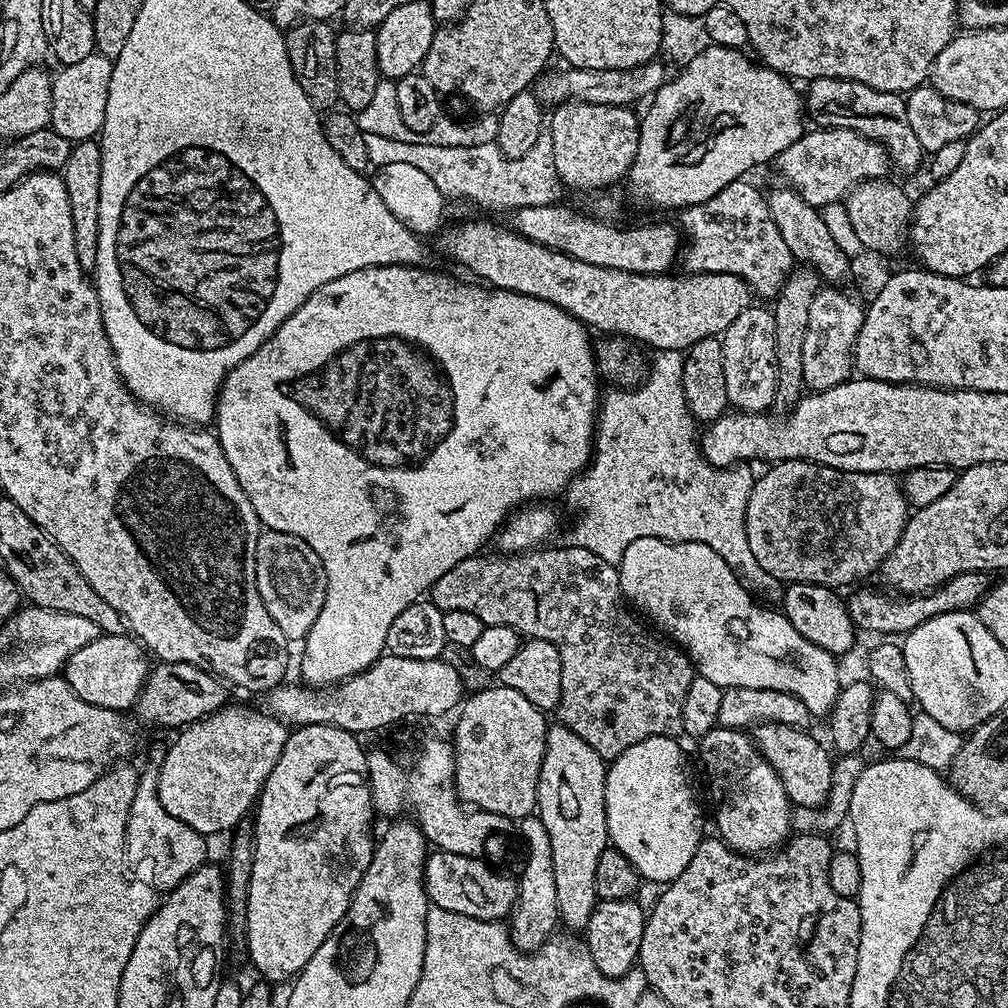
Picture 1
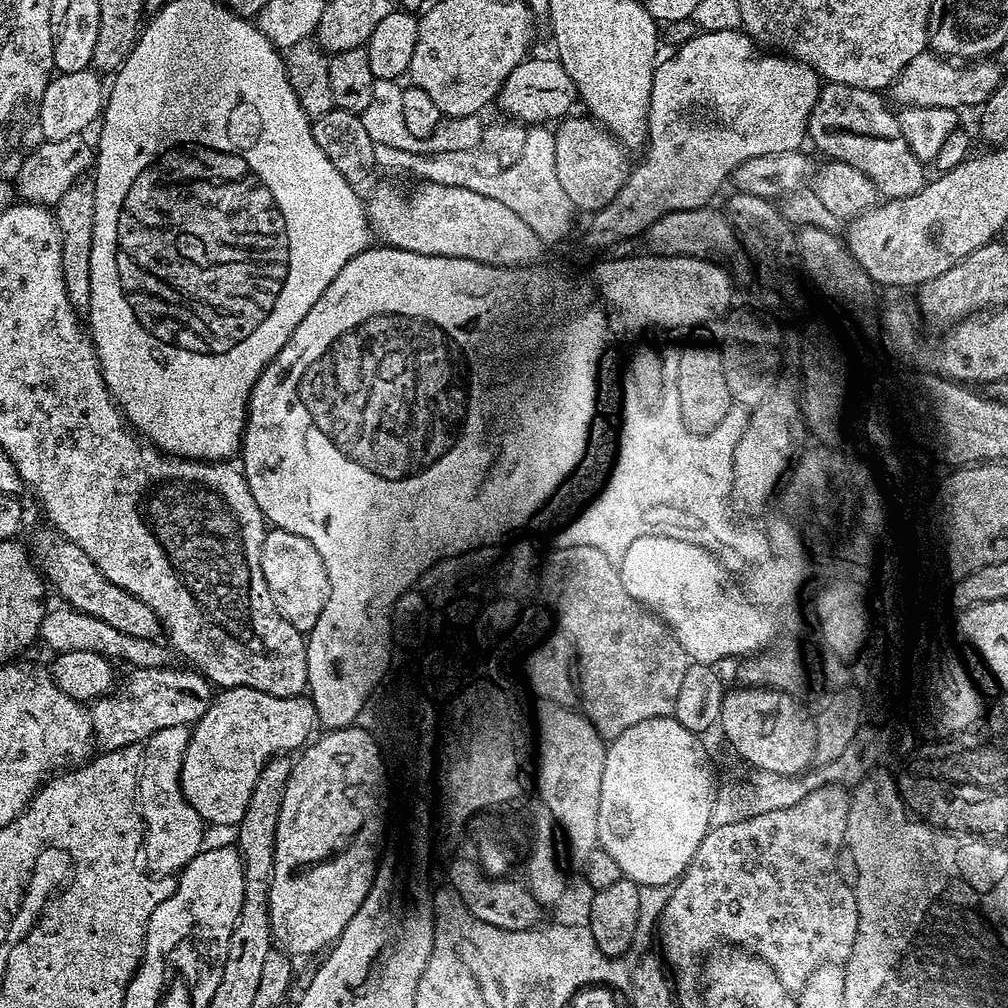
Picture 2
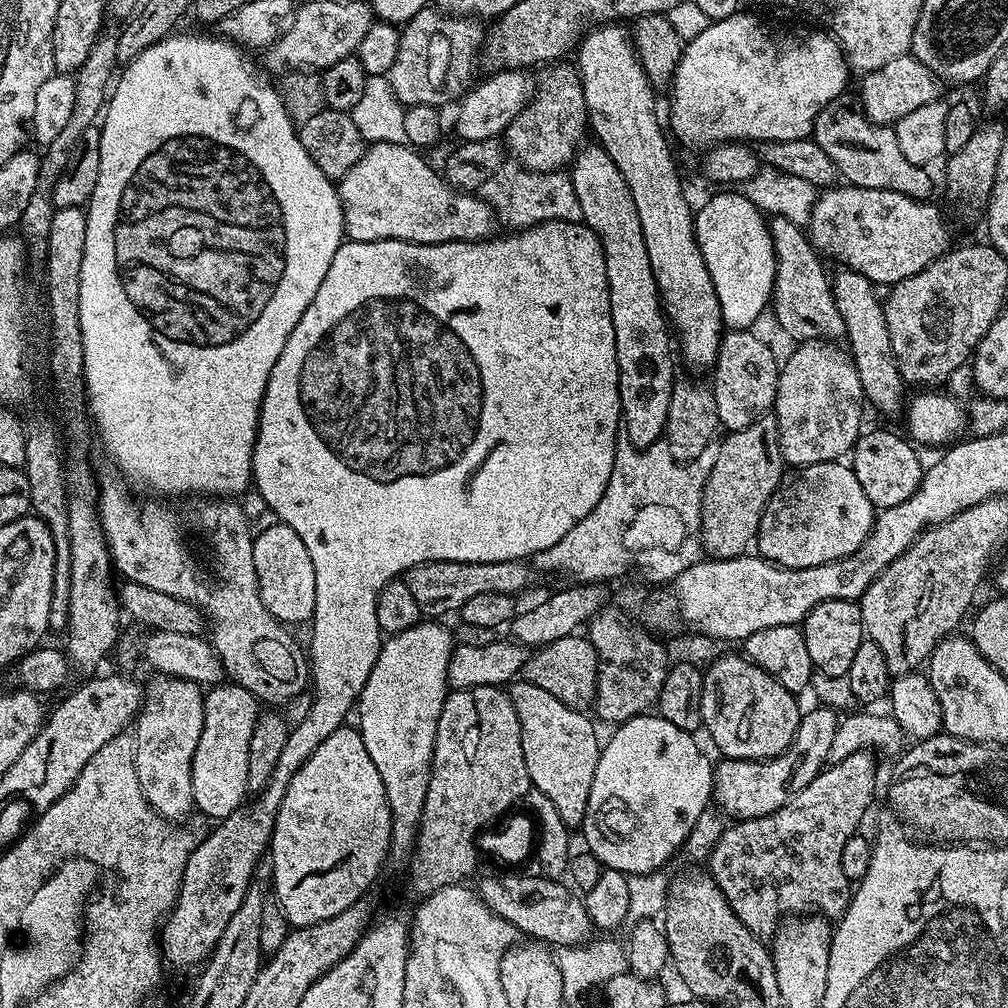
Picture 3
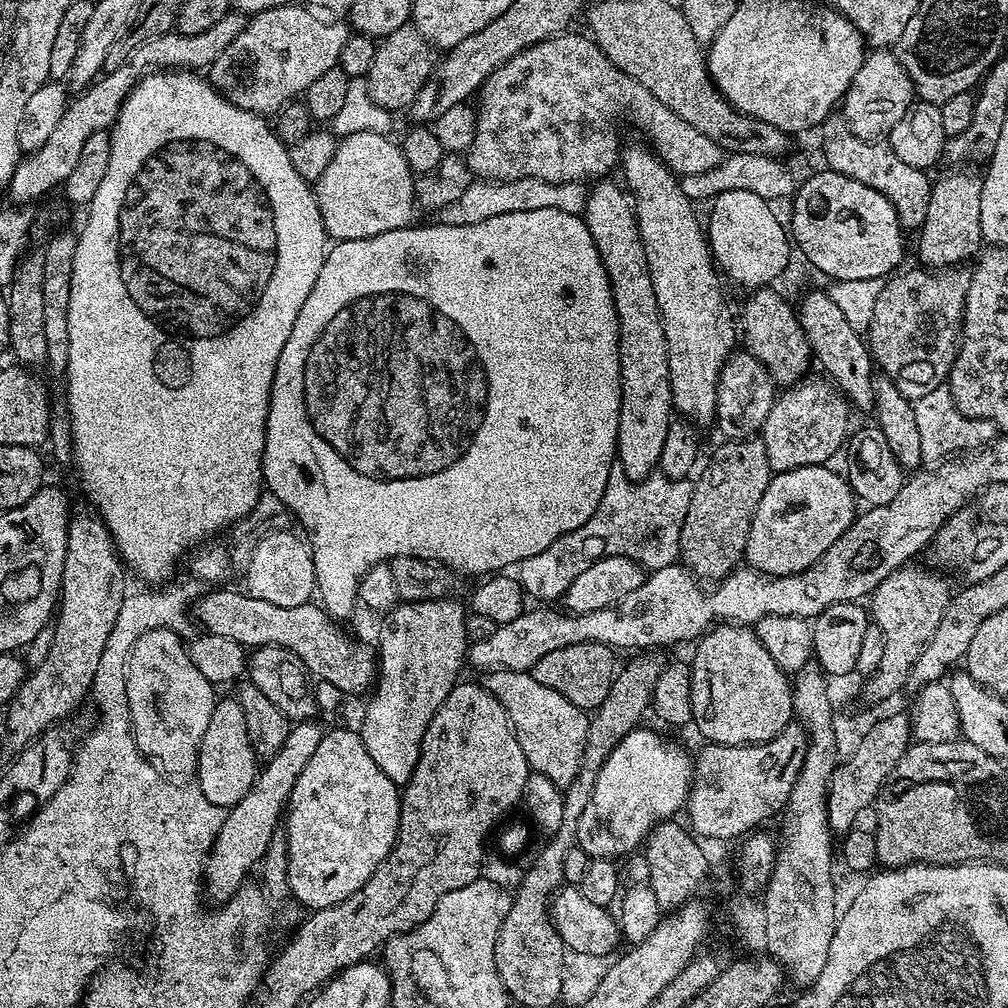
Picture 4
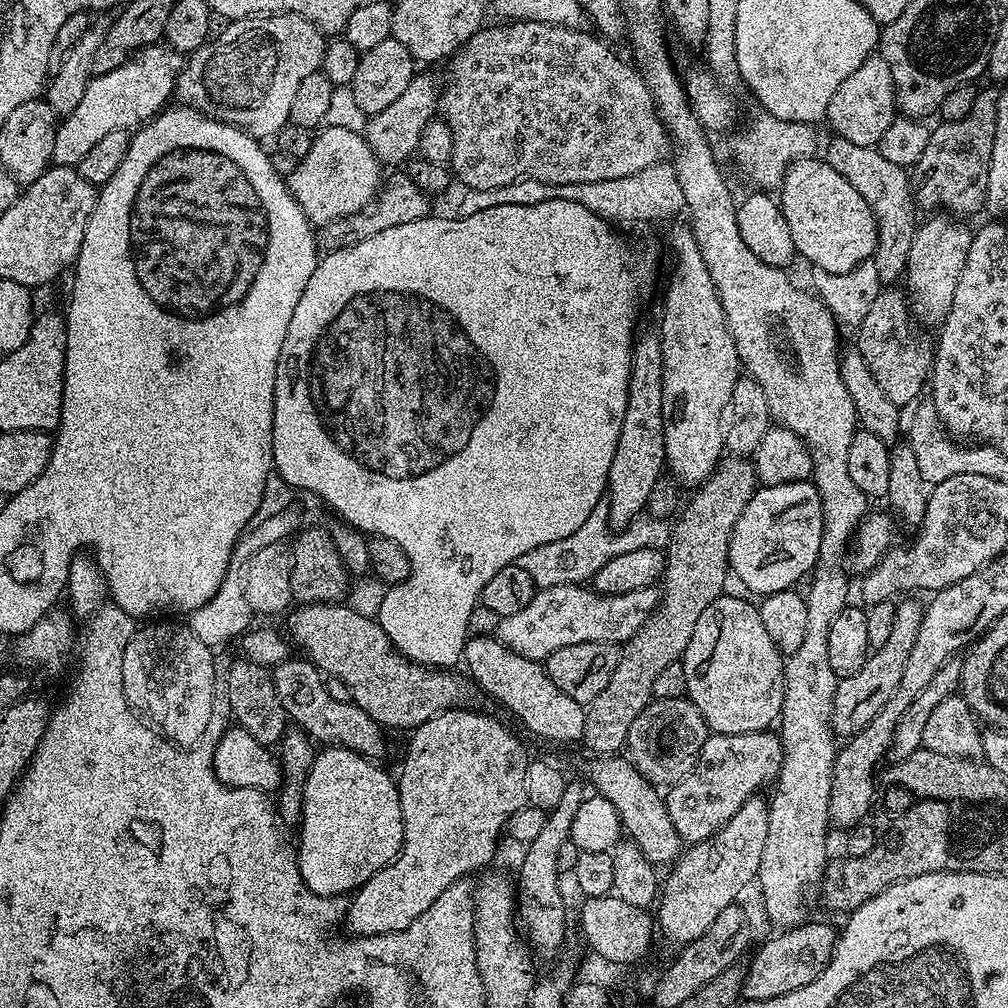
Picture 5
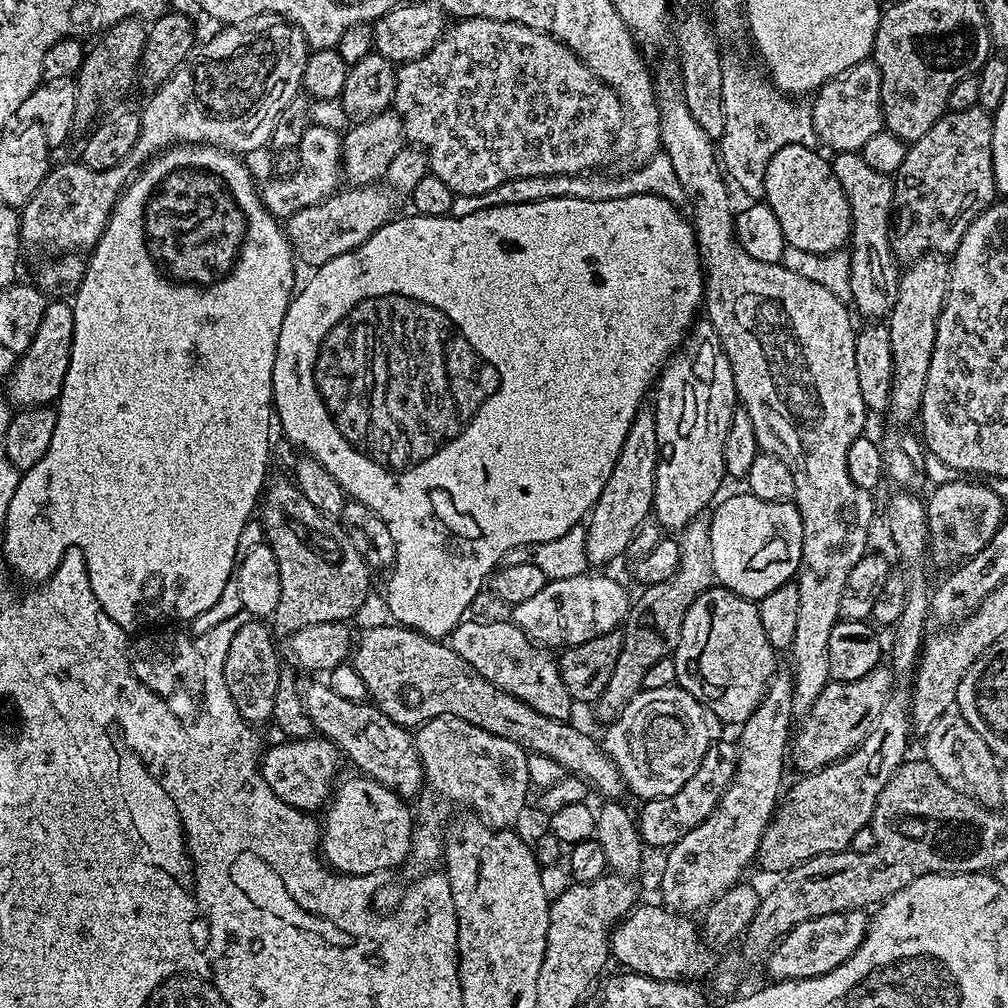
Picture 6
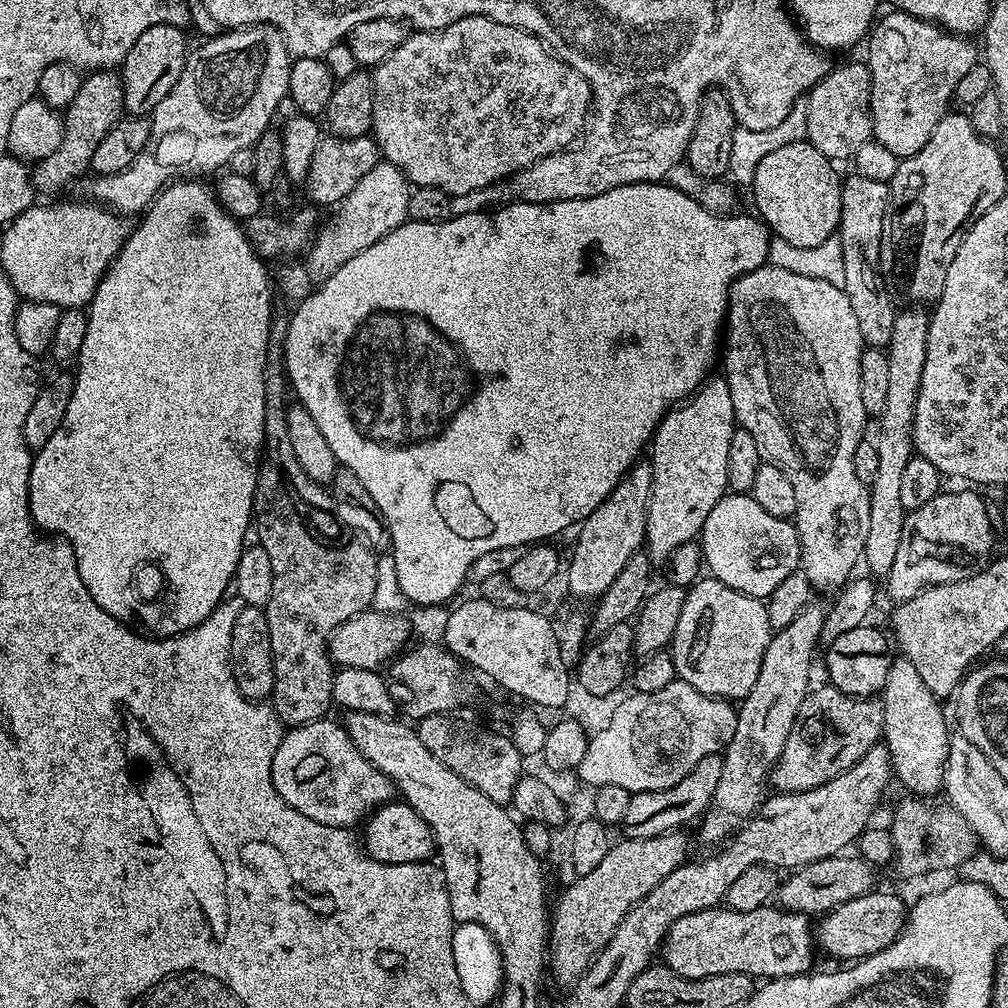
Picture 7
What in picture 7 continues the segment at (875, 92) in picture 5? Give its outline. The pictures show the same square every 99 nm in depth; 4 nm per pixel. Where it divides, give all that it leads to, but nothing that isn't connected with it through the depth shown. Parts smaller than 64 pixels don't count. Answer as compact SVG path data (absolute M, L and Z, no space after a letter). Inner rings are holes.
M867 63L840 64L829 70L806 94L808 105L802 108L802 132L808 143L814 145L827 160L851 161L862 142L873 139L872 111L868 105L868 92L872 89Z

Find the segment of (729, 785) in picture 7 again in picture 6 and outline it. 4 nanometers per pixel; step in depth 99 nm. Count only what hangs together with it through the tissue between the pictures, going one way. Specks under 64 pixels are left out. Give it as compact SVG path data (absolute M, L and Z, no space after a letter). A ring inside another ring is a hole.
M780 670L777 671L776 675L772 677L772 680L768 684L768 689L764 695L764 701L758 706L758 710L754 714L750 714L748 721L739 729L740 740L738 739L738 755L736 757L736 777L732 779L732 784L725 790L722 794L722 798L718 802L718 806L713 810L713 812L706 817L705 820L698 826L694 826L694 830L690 830L690 834L686 834L682 837L677 844L673 844L671 848L667 849L666 855L668 856L664 860L664 873L660 876L660 892L664 895L663 903L667 905L671 911L677 914L700 914L708 909L714 901L722 895L726 890L730 890L735 884L741 883L744 871L747 870L751 864L757 859L758 853L760 851L760 843L762 842L762 834L768 825L771 824L773 816L776 815L776 809L778 807L778 801L782 796L782 789L785 787L784 784L784 755L789 755L790 752L790 737L794 732L794 724L792 728L792 723L794 723L794 717L792 715L792 677L787 671Z

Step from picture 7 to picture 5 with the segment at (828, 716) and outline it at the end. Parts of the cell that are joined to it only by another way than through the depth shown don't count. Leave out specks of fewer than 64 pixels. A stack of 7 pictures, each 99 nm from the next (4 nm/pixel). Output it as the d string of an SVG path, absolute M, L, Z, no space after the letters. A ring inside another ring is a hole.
M904 598L896 604L896 618L892 622L890 638L886 638L886 646L875 649L862 670L858 670L853 676L843 677L837 683L832 726L841 737L844 735L844 738L851 738L862 731L874 718L874 714L878 714L878 710L882 710L882 706L890 702L890 694L894 694L898 682L902 682L902 669L906 666L906 658L910 658L914 638L918 638L925 609L923 603L919 604L912 599L916 598Z

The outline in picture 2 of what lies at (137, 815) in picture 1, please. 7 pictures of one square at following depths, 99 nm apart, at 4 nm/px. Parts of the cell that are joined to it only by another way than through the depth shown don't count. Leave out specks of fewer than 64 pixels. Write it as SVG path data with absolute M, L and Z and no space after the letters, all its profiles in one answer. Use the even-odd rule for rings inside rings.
M169 726L167 730L158 730L150 734L150 738L144 741L140 748L134 804L142 825L144 860L149 864L147 867L160 878L168 878L179 873L206 844L206 825L186 802L180 790L180 770L189 735L189 729L185 726Z

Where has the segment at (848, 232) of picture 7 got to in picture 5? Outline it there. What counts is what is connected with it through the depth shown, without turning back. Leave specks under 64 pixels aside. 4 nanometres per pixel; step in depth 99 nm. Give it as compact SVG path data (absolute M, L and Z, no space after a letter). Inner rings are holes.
M838 135L831 137L826 159L862 198L872 207L876 219L876 250L874 259L881 285L892 286L896 279L905 275L910 254L910 242L914 242L914 234L918 227L916 212L918 205L914 199L914 184L909 173L902 166L894 166L887 158L882 158L879 147L858 146L854 142L846 142L846 138Z

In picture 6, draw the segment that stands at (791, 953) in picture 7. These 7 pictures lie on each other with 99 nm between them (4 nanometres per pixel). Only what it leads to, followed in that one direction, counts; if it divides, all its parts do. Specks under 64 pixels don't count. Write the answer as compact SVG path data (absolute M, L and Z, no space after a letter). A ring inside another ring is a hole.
M659 903L643 904L633 908L613 928L610 941L611 959L615 963L617 960L621 969L659 980L692 982L697 979L695 976L707 977L714 968L713 949L702 939L697 921L695 924L691 915L665 910Z

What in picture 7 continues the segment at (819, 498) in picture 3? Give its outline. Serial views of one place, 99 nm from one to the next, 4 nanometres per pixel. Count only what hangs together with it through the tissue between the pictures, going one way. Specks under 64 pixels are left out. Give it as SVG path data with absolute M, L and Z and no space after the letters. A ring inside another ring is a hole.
M755 506L749 508L717 507L716 511L706 518L704 528L698 537L704 549L704 563L707 571L726 586L738 590L747 596L766 598L791 572L797 571L800 562L800 539L796 536L796 526L791 519L774 514Z

